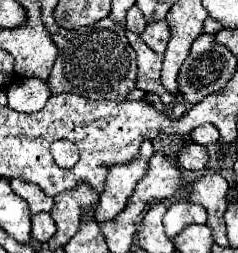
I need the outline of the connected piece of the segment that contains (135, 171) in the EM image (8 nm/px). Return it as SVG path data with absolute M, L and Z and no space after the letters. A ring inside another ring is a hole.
M143 142L139 158L135 162L111 166L111 170L107 172L107 182L105 182L103 196L101 196L97 212L95 212L97 222L101 222L101 224L109 222L109 220L113 220L115 216L119 216L123 212L131 194L135 192L137 182L147 172L147 164L149 164L151 156L153 156L153 144Z

